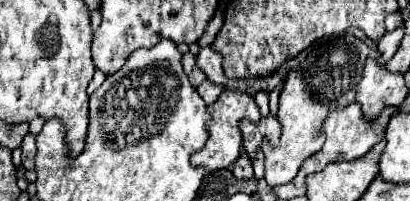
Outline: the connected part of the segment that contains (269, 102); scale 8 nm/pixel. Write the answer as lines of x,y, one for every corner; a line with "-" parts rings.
279,85
269,97
267,97
267,93
257,93
257,95
255,95
255,103
257,103
257,107
259,107
259,111
261,111
263,117
269,115
269,108
272,115
277,115
277,99
279,99
281,87
283,87
283,85

